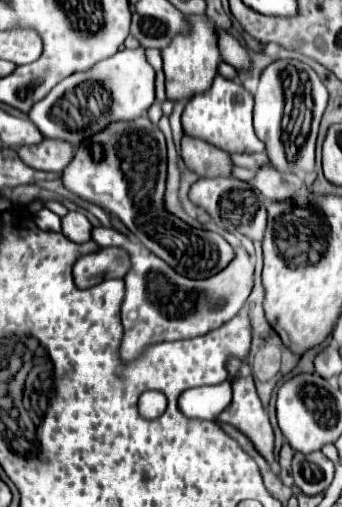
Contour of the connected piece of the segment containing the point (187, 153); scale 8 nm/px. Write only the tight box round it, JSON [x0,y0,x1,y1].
[181,136,233,178]

